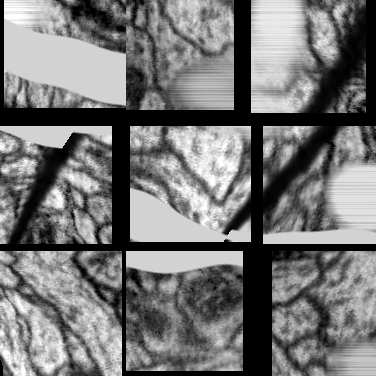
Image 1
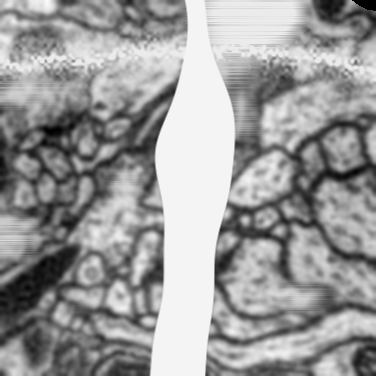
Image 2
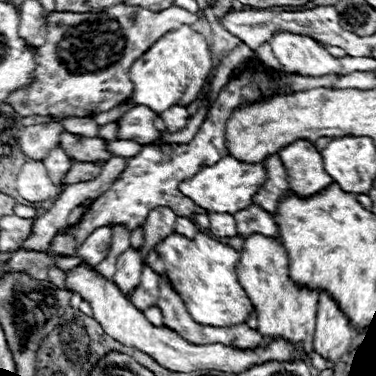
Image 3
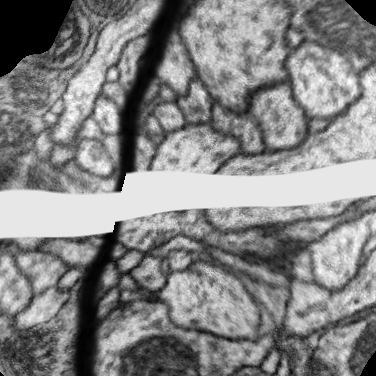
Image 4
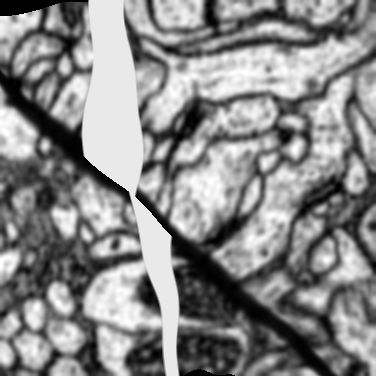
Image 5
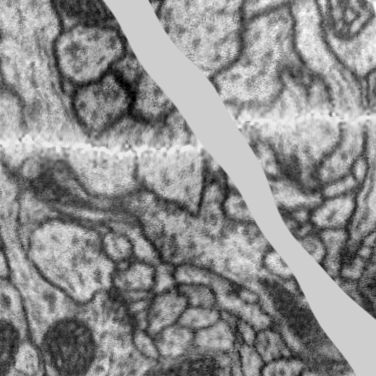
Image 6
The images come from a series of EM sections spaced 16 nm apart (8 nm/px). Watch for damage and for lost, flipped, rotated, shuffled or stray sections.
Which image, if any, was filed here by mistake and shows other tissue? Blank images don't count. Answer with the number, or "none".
5

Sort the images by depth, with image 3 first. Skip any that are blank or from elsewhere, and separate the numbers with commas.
3, 4, 1, 6, 2

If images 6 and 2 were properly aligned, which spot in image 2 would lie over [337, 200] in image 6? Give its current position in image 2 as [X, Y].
[128, 299]

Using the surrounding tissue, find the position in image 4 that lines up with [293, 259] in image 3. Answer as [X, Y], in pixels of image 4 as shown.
[188, 42]

